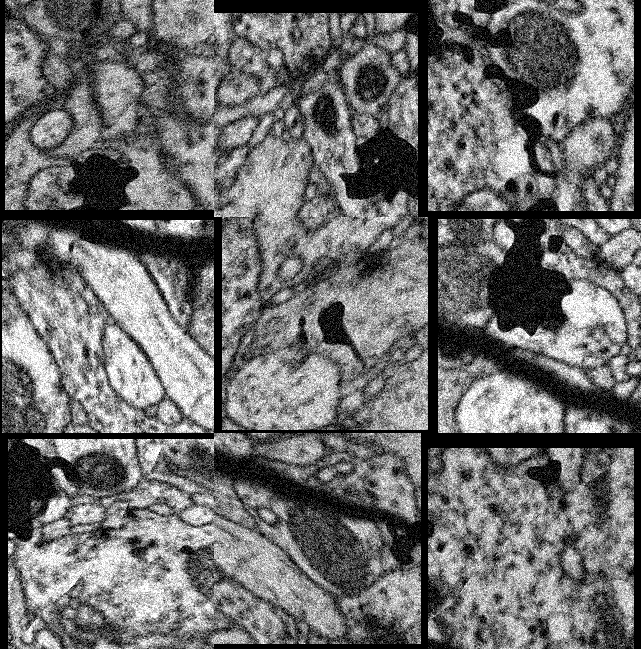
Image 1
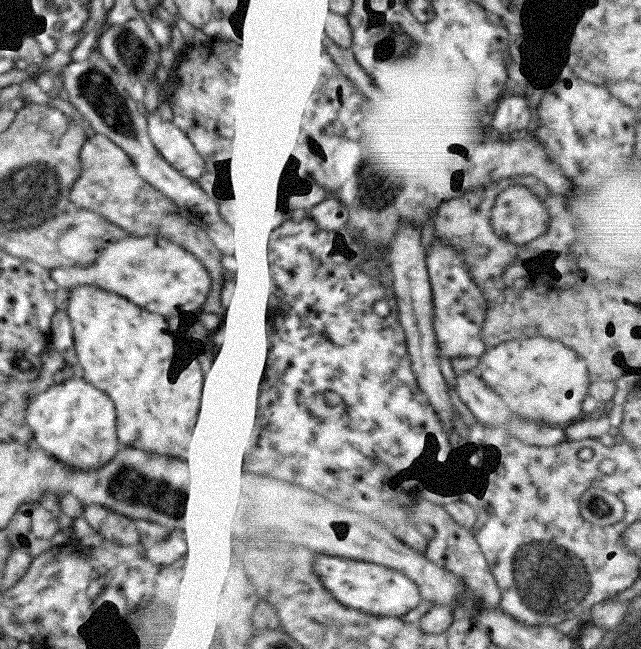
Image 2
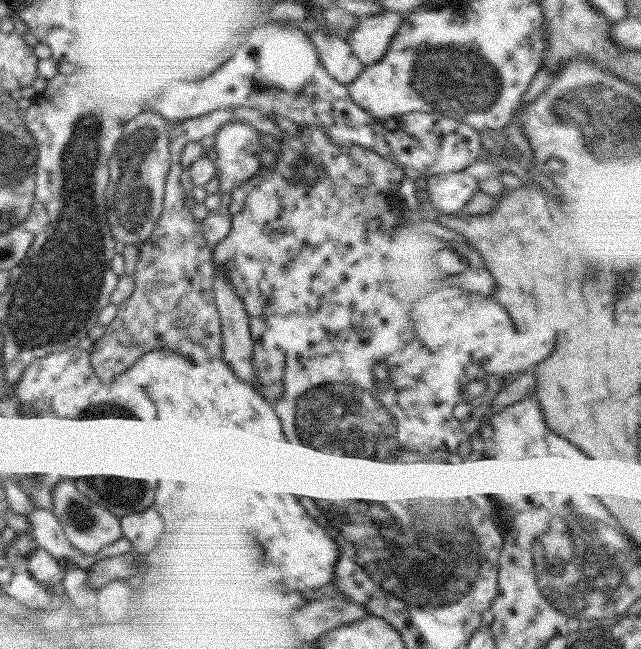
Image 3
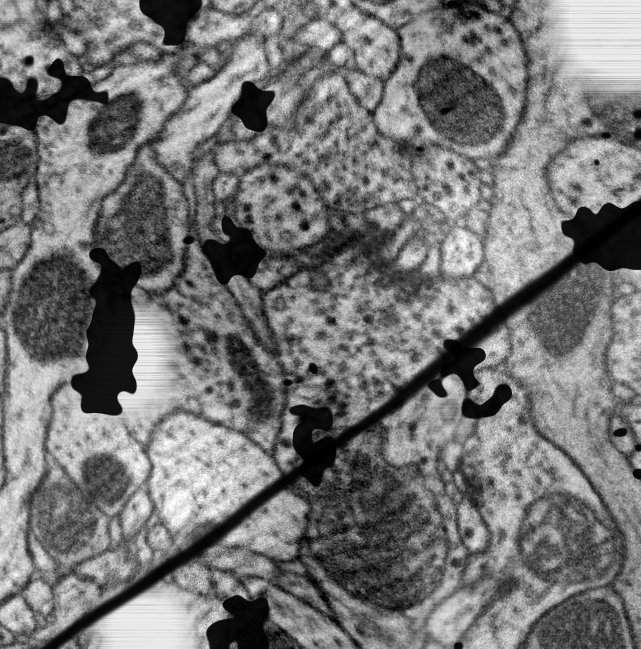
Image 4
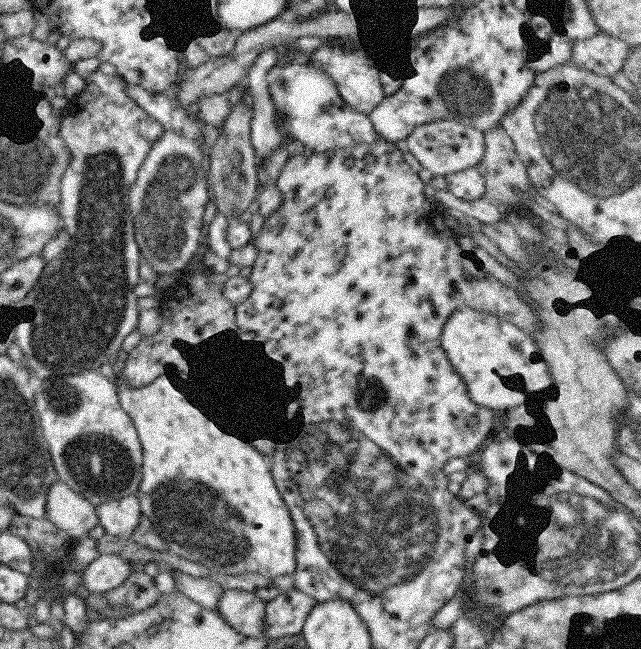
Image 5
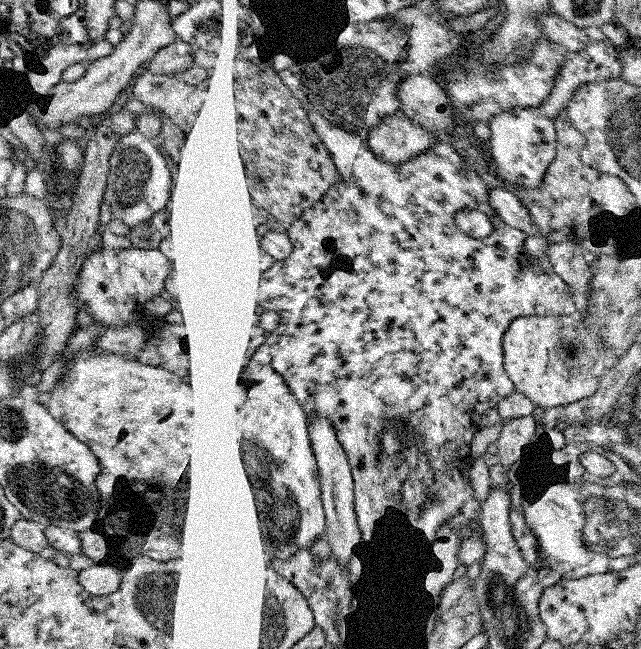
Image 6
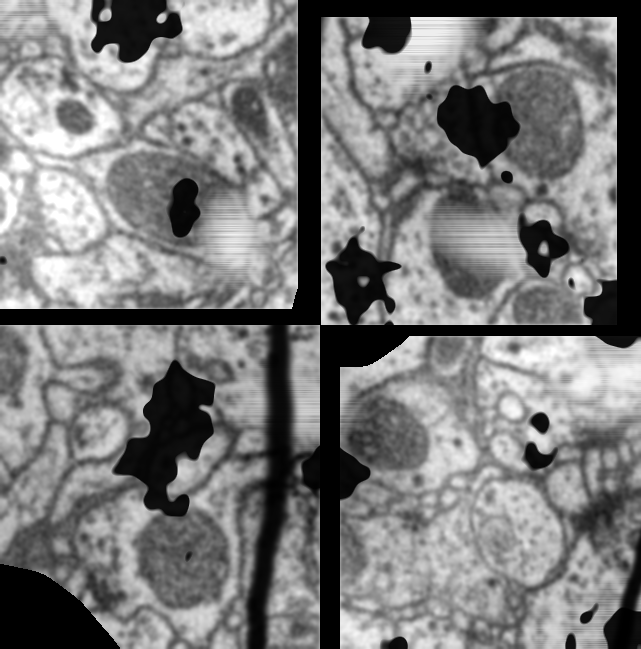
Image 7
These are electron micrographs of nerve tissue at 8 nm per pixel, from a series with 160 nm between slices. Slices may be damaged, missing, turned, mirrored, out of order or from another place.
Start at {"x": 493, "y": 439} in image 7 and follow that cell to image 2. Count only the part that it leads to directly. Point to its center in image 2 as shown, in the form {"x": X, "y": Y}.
{"x": 529, "y": 433}

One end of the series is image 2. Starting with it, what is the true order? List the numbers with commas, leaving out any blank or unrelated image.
2, 1, 7, 6, 5, 3, 4

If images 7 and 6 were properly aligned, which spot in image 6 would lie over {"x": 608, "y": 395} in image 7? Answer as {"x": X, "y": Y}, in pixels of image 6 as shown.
{"x": 519, "y": 508}

